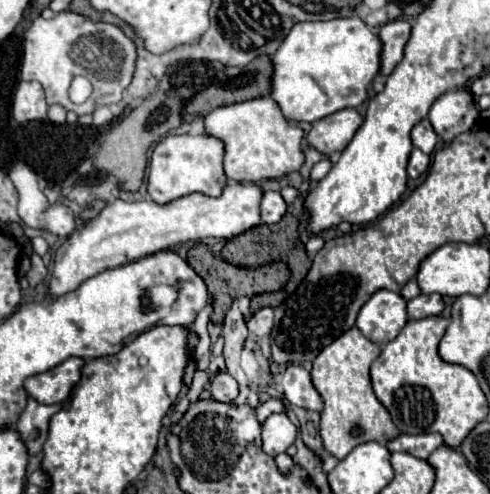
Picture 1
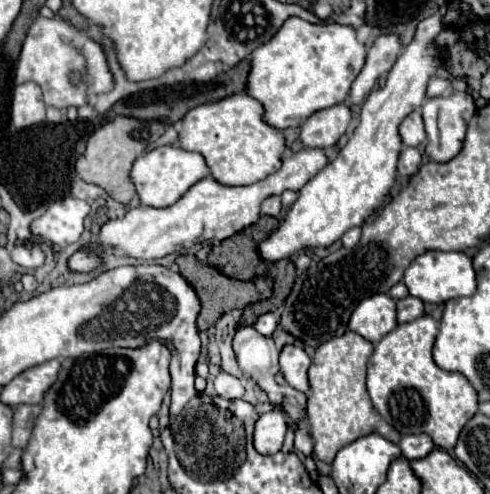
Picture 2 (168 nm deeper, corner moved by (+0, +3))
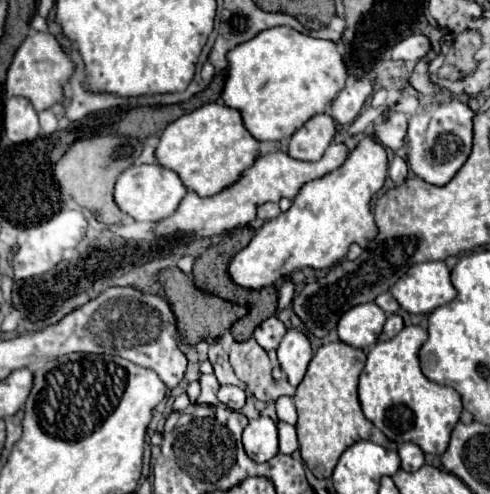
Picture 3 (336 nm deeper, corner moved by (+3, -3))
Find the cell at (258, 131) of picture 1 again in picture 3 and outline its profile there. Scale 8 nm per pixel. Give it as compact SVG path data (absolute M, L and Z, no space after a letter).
M211 102L171 122L161 134L155 154L159 164L175 170L187 188L199 196L215 196L241 180L243 172L255 164L261 150L259 142L245 128L239 110Z

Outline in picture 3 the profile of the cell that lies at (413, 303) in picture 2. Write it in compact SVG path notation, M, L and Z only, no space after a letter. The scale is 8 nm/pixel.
M391 314L391 316L387 318L387 322L385 322L385 328L383 328L379 340L389 340L389 338L393 338L403 326L405 326L405 324L403 324L403 318L401 318L399 314Z

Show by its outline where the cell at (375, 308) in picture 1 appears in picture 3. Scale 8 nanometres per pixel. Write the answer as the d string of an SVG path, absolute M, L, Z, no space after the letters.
M367 302L345 312L337 324L337 332L345 344L367 350L377 342L385 320L385 312L375 302Z

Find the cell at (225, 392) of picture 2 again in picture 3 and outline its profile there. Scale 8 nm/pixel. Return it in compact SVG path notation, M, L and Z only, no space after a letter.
M221 386L217 392L217 398L231 410L239 410L245 404L245 392L237 386Z

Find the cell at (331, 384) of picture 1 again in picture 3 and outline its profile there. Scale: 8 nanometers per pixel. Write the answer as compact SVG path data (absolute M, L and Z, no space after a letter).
M345 342L323 344L313 354L313 360L309 362L309 370L303 382L297 386L297 394L293 400L299 414L299 422L297 422L297 438L301 446L299 450L307 468L317 478L329 478L339 456L359 440L371 440L375 444L381 444L383 448L397 450L395 442L391 442L377 426L373 426L361 410L357 384L365 362L367 362L367 354L359 348L353 348Z

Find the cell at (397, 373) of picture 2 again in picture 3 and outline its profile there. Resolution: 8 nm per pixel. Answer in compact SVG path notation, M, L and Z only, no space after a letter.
M405 326L395 338L377 342L369 354L359 378L359 402L365 416L395 444L415 442L427 454L443 454L451 440L451 430L459 422L461 396L437 382L431 382L419 364L419 350L427 340L421 326Z

